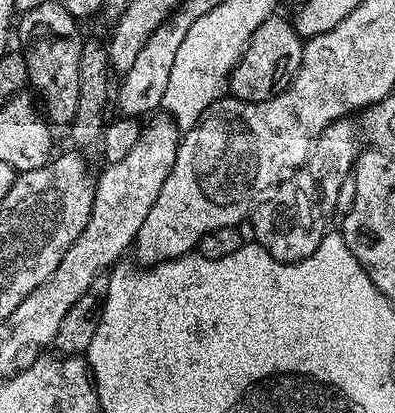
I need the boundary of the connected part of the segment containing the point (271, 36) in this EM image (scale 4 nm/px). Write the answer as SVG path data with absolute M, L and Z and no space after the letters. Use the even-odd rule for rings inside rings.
M274 16L263 20L251 36L237 67L229 74L228 93L244 102L262 102L274 94L283 93L293 83L293 77L301 66L303 39L288 17Z

